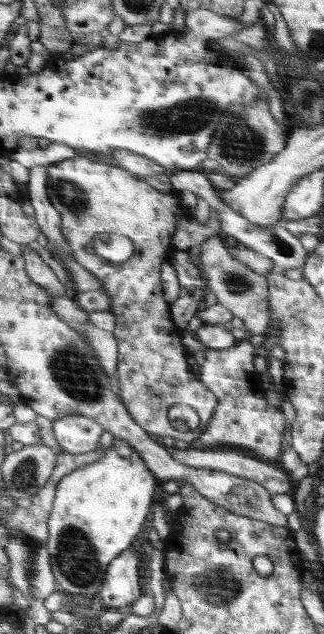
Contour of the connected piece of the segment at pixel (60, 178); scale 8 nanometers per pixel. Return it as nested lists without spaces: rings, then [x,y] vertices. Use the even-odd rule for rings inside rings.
[[[79,155],[73,159],[66,159],[47,167],[47,197],[53,208],[61,217],[61,234],[67,240],[71,248],[73,259],[93,274],[100,282],[100,289],[110,297],[110,312],[116,319],[115,329],[112,335],[118,345],[118,364],[116,371],[119,373],[119,397],[120,401],[130,412],[131,417],[146,432],[157,440],[186,441],[195,443],[202,433],[206,431],[219,401],[215,394],[198,378],[190,373],[188,368],[188,355],[181,339],[184,331],[175,325],[171,315],[171,305],[164,300],[163,286],[161,285],[161,264],[168,262],[170,251],[174,250],[171,243],[175,235],[175,224],[179,216],[193,219],[187,213],[180,197],[172,194],[159,193],[145,180],[139,181],[126,169],[103,161],[87,159],[85,155]],[[117,232],[128,238],[134,247],[133,256],[124,263],[107,262],[103,257],[90,250],[94,238],[99,233]],[[186,403],[196,409],[200,417],[200,424],[193,431],[177,431],[169,423],[168,411],[172,405]]]

